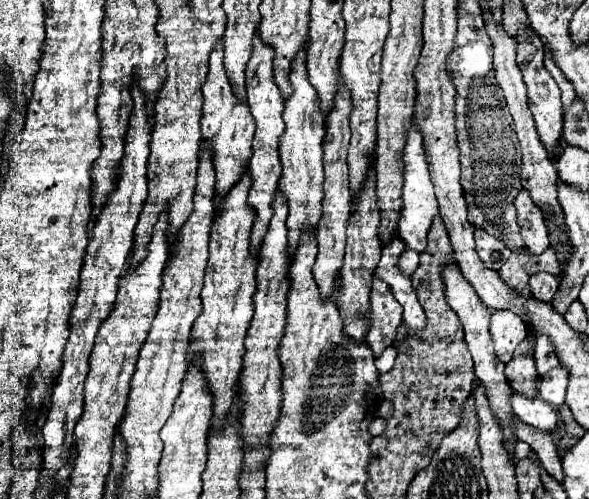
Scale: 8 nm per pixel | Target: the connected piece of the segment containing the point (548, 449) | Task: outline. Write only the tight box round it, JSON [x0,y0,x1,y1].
[512,416,562,482]

